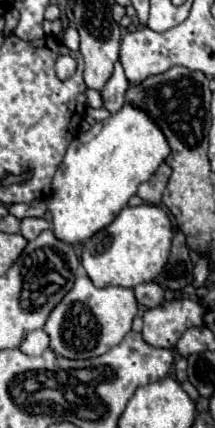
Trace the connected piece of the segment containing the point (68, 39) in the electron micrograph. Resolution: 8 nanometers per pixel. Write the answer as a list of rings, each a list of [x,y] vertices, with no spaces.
[[[66,27],[66,29],[62,29],[62,43],[68,47],[68,49],[72,49],[72,51],[78,51],[78,31],[74,29],[74,27]]]

